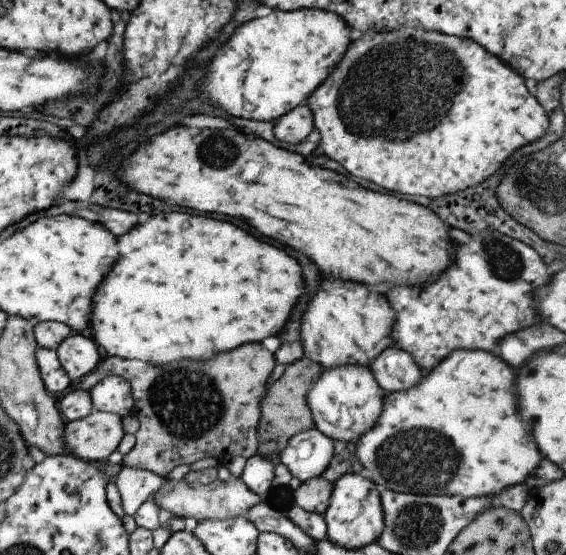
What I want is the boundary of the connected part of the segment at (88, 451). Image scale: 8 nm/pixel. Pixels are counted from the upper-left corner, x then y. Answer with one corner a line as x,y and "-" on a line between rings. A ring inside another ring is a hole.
93,410
81,419
64,422
67,451
82,460
105,462
123,437
120,419
115,413

